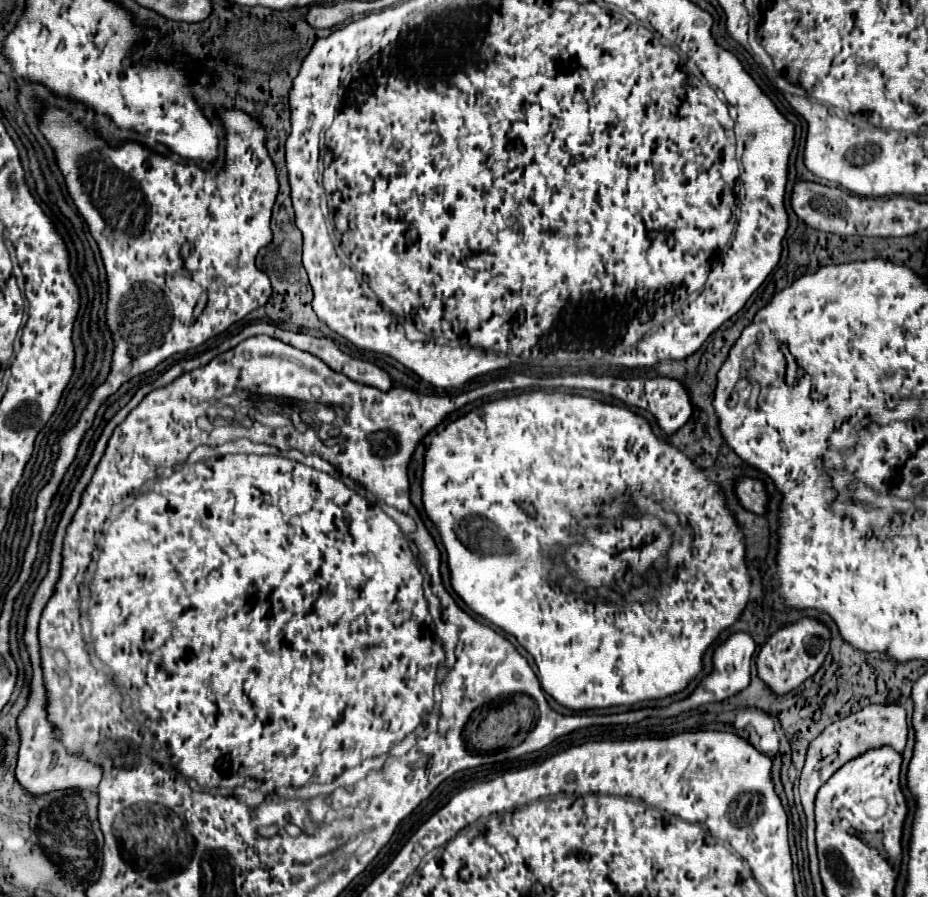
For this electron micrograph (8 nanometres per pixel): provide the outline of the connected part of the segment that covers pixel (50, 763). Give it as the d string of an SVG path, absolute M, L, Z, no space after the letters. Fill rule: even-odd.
M34 696L34 706L22 708L20 716L16 718L16 728L20 736L16 780L26 792L34 796L44 796L48 792L58 792L58 790L92 790L98 786L102 778L100 766L86 762L84 758L74 758L66 754L64 746L54 740L52 726L46 720L46 714L40 708L40 702L36 696Z

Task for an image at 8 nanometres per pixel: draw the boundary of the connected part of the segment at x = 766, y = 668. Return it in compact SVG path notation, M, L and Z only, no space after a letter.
M800 618L798 622L780 628L776 634L772 634L768 638L768 642L762 646L762 650L756 658L758 678L776 696L792 692L804 680L814 676L816 670L822 666L822 662L828 654L828 648L824 648L824 644L828 644L828 642L830 642L830 630L814 618Z

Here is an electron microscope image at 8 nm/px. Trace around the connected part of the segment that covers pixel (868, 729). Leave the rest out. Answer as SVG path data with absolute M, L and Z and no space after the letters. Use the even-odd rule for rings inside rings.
M870 704L870 706L864 706L862 710L846 716L846 718L832 722L816 740L810 742L810 748L806 754L806 764L804 764L802 774L800 774L800 798L802 798L806 818L808 818L808 852L816 850L814 798L816 798L818 788L822 784L826 784L826 780L838 768L842 768L846 762L862 756L864 752L868 752L872 748L892 746L896 752L902 752L904 744L906 744L906 736L908 736L908 722L906 722L904 708L900 708L898 704Z

